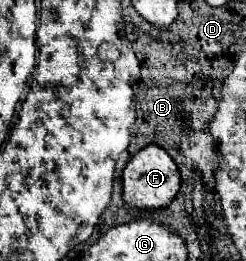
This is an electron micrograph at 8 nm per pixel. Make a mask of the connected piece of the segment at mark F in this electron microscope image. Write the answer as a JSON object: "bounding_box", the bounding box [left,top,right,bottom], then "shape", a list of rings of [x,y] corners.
{"bounding_box":[122,145,180,209],"shape":[[[148,145],[138,151],[122,173],[122,199],[126,205],[136,209],[164,209],[176,197],[180,189],[178,167],[172,157],[158,145]]]}

